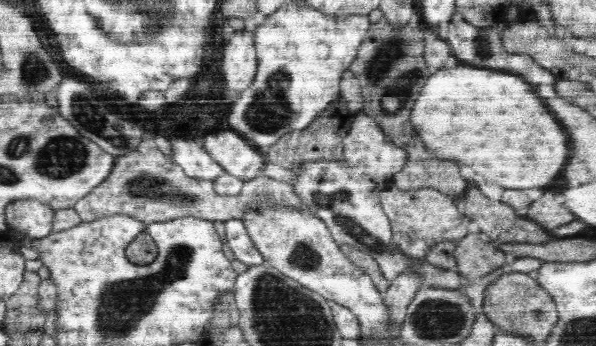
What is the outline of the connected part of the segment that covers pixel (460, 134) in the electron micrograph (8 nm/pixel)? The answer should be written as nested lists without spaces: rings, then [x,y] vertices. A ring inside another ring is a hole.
[[[451,65],[438,70],[422,87],[409,121],[433,157],[458,157],[458,161],[471,167],[478,177],[474,182],[491,201],[501,202],[506,189],[546,187],[564,169],[570,154],[571,139],[564,127],[556,121],[552,111],[548,111],[542,97],[534,93],[534,87],[514,73],[476,69],[472,65]]]

